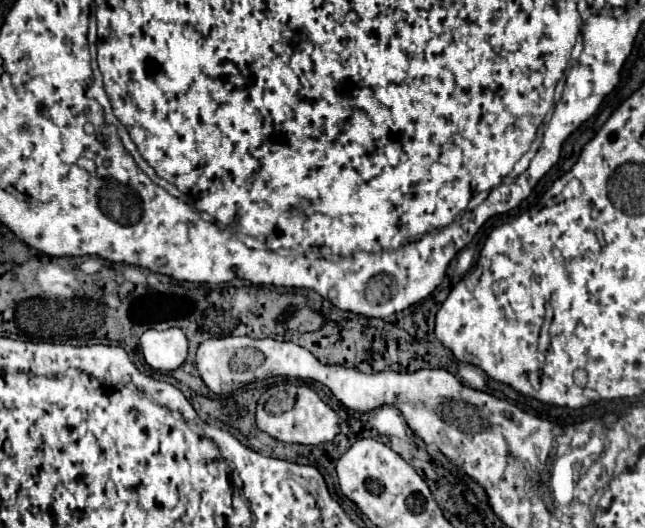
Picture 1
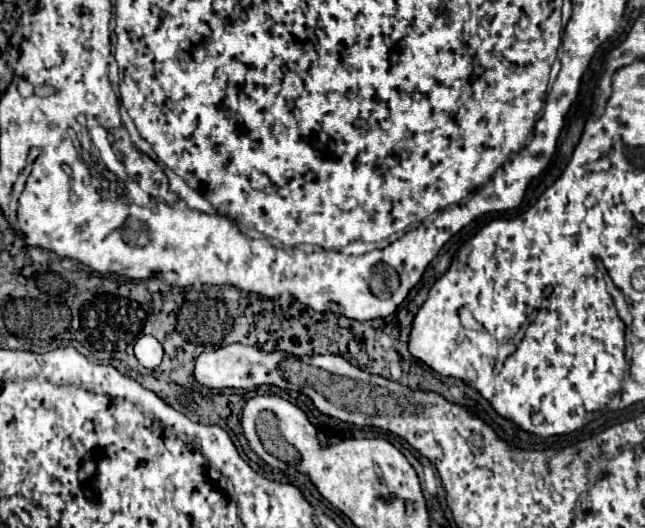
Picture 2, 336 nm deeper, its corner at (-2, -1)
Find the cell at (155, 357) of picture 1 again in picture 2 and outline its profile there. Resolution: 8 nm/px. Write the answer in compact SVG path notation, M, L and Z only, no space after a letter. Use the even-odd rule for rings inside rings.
M142 335L136 343L134 343L134 355L140 361L140 365L154 369L160 365L162 361L162 345L158 343L158 339L154 339L152 335Z

